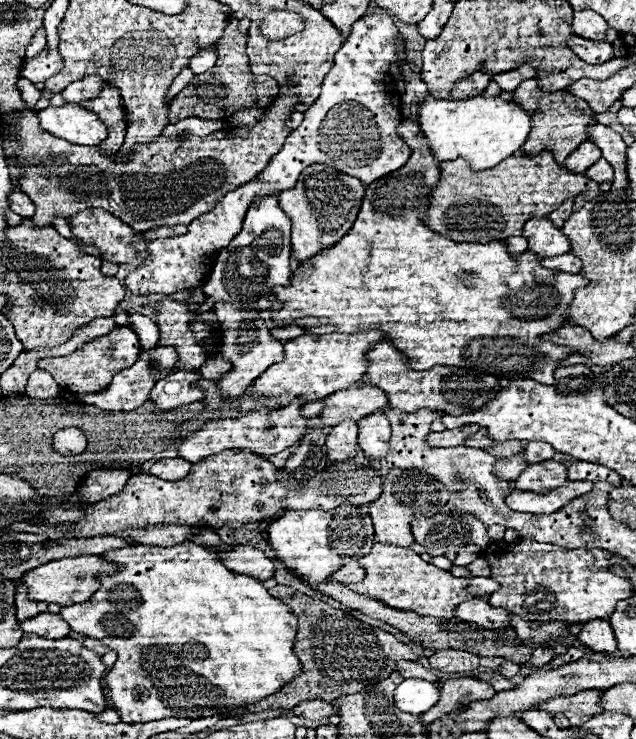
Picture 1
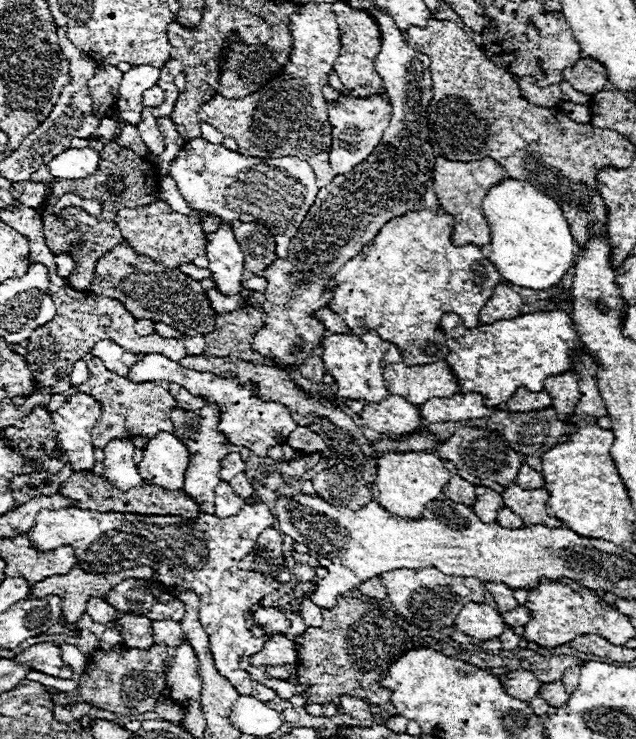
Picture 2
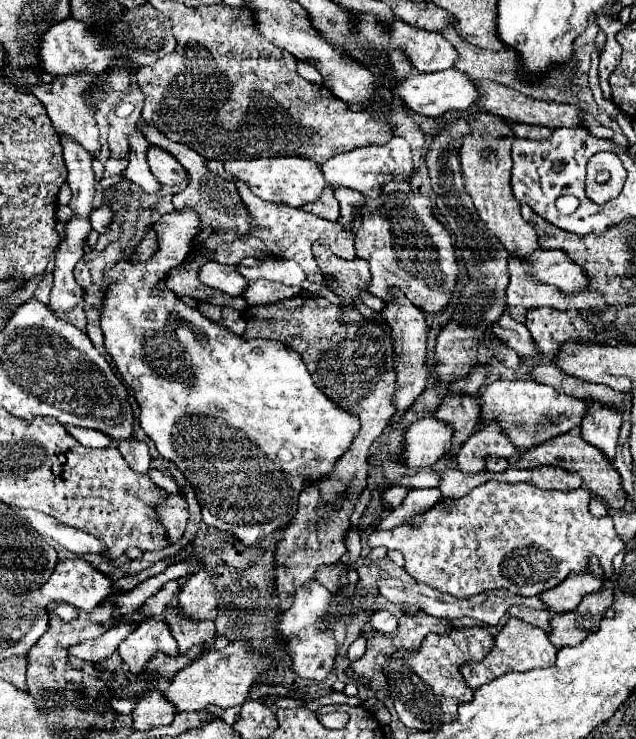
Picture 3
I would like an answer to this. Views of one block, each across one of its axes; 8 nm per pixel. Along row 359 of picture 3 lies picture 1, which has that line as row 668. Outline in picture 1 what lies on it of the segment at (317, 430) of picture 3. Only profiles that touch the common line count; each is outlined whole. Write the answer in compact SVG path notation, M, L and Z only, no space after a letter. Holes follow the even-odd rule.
M184 542L180 546L132 546L132 548L122 548L116 552L106 552L102 558L116 562L122 570L116 574L100 574L100 590L94 592L94 596L86 604L72 606L72 610L62 612L68 626L72 632L86 634L88 638L98 640L102 646L108 646L118 654L116 664L112 670L104 676L106 684L106 700L112 710L116 710L122 718L122 722L152 722L154 718L168 718L168 716L180 716L180 718L190 718L194 720L200 710L206 708L238 708L246 706L246 702L254 702L254 698L266 698L266 694L274 694L282 682L290 682L290 678L298 676L302 672L302 664L298 658L292 654L292 642L296 634L296 616L286 608L286 604L278 602L274 596L268 594L268 590L260 584L260 580L246 576L246 574L234 574L230 572L222 560L218 558L220 552L208 550L204 546L198 546L194 542Z

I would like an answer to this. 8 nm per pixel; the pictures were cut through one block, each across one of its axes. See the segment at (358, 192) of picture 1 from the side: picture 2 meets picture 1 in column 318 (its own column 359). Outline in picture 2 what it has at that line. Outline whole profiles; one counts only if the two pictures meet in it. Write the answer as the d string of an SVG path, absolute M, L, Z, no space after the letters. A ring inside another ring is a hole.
M370 8L364 12L376 20L380 30L382 44L374 58L374 68L390 96L392 118L380 146L376 146L356 170L346 176L336 176L320 190L306 220L290 242L288 256L284 260L276 258L276 262L262 272L268 282L264 290L266 302L262 302L264 328L254 336L252 350L270 360L278 360L280 368L296 370L312 356L326 328L310 314L326 306L332 296L332 292L326 290L328 282L348 260L360 254L388 220L426 208L432 212L440 210L432 184L436 158L428 142L428 106L432 100L430 58L406 44L386 10Z

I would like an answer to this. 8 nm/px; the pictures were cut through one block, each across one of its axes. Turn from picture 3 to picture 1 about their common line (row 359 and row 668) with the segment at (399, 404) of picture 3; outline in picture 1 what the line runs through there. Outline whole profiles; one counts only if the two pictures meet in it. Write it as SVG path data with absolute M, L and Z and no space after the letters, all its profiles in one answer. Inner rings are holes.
M398 660L396 662L396 670L404 676L404 678L426 678L430 682L436 682L436 676L426 670L424 666L420 666L418 662L410 662L410 660Z

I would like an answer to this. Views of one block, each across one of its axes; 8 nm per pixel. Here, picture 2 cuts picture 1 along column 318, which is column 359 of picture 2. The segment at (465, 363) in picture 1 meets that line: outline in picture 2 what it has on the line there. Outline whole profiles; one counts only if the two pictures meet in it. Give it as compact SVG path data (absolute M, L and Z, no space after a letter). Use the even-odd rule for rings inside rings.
M430 210L410 212L398 218L392 218L376 238L360 250L356 258L352 258L336 276L334 276L334 294L328 300L328 308L340 314L346 326L360 334L360 326L368 330L376 330L380 338L394 344L402 352L402 360L408 366L432 364L436 360L444 360L446 356L446 338L438 334L438 322L444 314L454 312L464 320L466 328L478 326L478 314L492 296L492 290L502 282L502 276L494 268L494 264L482 254L482 250L474 244L454 246L452 236L454 218L450 214L438 216Z

